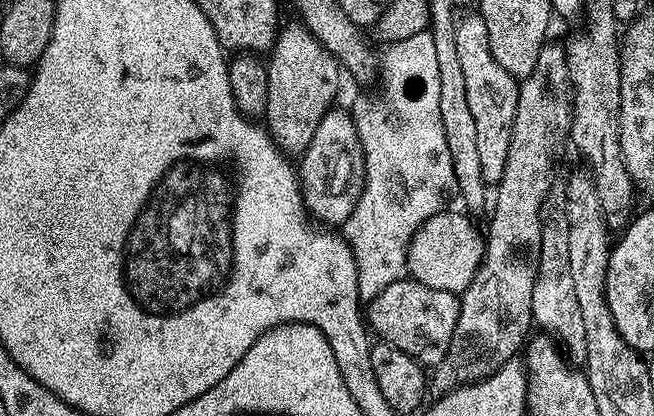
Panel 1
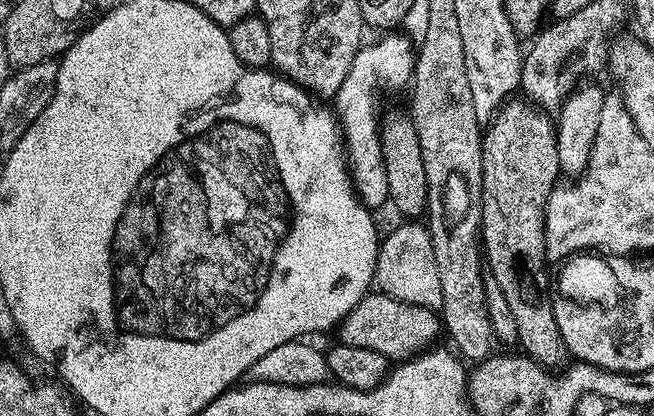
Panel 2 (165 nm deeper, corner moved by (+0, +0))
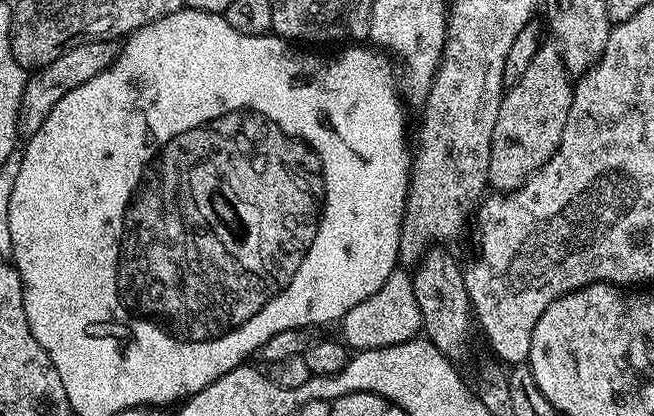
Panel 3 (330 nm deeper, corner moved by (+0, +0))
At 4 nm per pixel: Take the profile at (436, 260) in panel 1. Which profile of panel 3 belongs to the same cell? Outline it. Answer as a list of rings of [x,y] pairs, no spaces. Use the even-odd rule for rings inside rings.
[[[395,270],[382,282],[377,292],[366,298],[366,302],[358,302],[354,310],[346,313],[342,321],[343,339],[352,350],[394,346],[398,342],[417,339],[421,335],[423,323],[411,275],[407,271]]]

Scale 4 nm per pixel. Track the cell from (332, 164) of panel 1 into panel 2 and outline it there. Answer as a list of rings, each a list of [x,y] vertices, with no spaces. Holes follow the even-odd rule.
[[[396,34],[381,35],[384,36],[381,40],[376,40],[373,44],[368,42],[360,47],[350,74],[346,74],[334,97],[334,111],[342,129],[352,186],[356,189],[359,200],[369,210],[376,210],[389,203],[381,140],[382,120],[376,117],[376,95],[380,88],[389,88],[392,92],[399,88],[407,89],[412,83],[412,72],[416,69],[416,48],[413,41],[403,34],[392,35]]]

